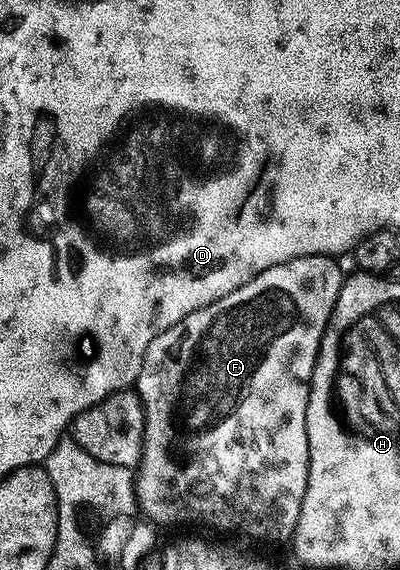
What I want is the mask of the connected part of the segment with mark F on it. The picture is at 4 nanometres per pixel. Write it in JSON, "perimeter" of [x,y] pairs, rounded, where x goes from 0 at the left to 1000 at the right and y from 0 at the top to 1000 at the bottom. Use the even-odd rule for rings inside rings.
{"perimeter":[[[805,447],[738,451],[715,461],[695,461],[695,468],[655,475],[643,486],[625,489],[625,496],[595,504],[595,511],[575,511],[575,518],[465,553],[443,570],[405,581],[405,588],[395,588],[375,602],[375,609],[365,609],[365,623],[355,630],[335,677],[335,688],[360,718],[360,779],[350,786],[350,807],[335,823],[335,860],[348,898],[383,923],[513,921],[520,928],[593,928],[640,949],[728,951],[770,853],[770,674],[780,668],[805,588],[860,500],[865,479],[863,474],[850,474],[850,461],[838,451]]]}

